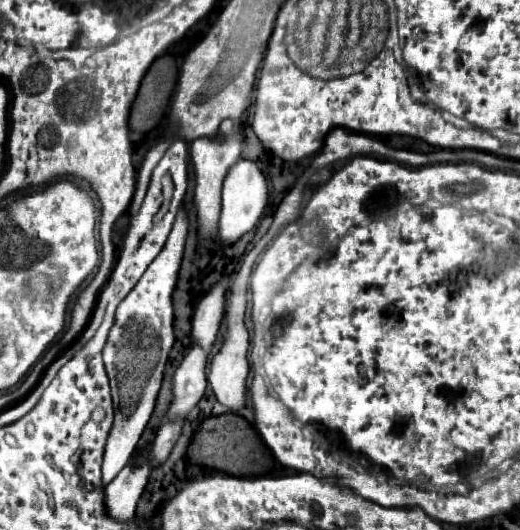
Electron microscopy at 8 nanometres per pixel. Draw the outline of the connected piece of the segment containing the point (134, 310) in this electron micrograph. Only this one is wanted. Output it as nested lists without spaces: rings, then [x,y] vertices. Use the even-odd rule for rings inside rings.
[[[180,211],[174,229],[160,251],[160,255],[150,263],[142,279],[130,291],[130,295],[118,305],[116,323],[110,331],[108,343],[104,347],[104,365],[110,379],[112,403],[114,403],[114,423],[106,439],[104,461],[102,461],[102,485],[106,487],[130,461],[132,451],[152,415],[156,395],[162,383],[162,371],[168,353],[174,345],[172,329],[172,293],[178,279],[178,269],[184,255],[184,243],[188,233],[186,213]]]

